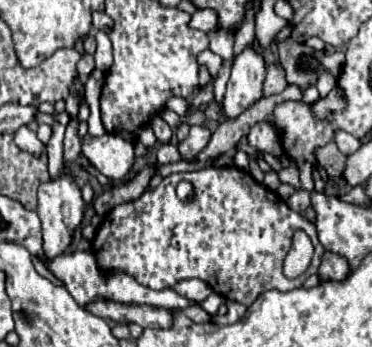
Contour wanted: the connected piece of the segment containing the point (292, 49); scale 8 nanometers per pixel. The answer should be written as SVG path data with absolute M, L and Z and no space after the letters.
M286 40L278 44L280 66L286 72L286 82L296 84L300 90L314 86L322 72L330 72L332 76L340 76L344 68L342 52L316 52L306 44L294 44L294 40Z

